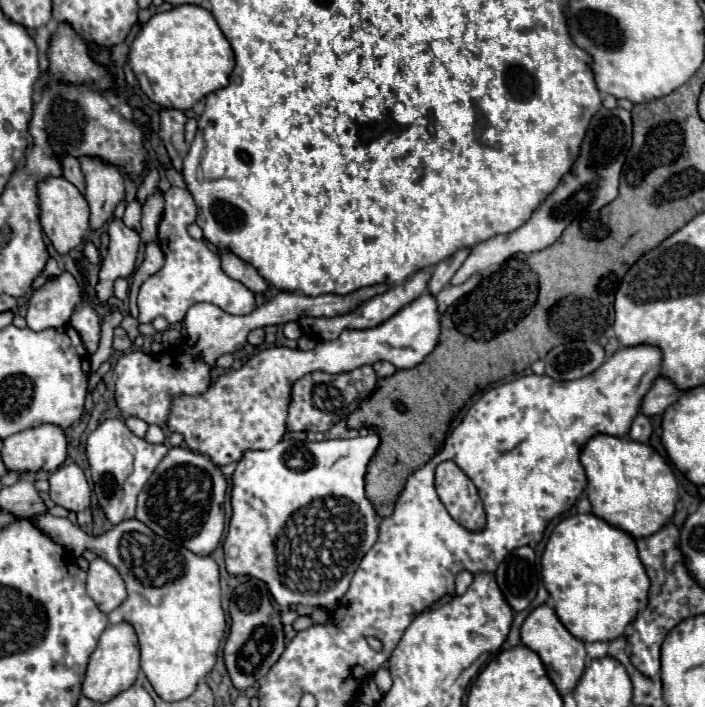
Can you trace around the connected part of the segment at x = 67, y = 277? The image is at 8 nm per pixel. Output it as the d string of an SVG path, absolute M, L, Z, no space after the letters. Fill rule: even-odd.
M62 272L54 280L36 288L28 296L26 322L32 330L60 328L68 324L78 304L78 282L70 272Z

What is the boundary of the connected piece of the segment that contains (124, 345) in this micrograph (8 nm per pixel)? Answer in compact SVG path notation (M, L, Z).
M116 328L116 330L114 330L114 342L112 342L112 348L118 350L118 352L126 352L130 346L132 346L132 342L128 340L126 332L122 330L122 328Z

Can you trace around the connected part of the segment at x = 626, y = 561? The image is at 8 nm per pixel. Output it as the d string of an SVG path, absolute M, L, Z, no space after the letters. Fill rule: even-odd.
M574 514L558 522L542 554L542 580L554 600L558 618L568 628L568 632L582 642L610 642L620 638L624 628L648 604L650 580L638 558L634 538L594 514Z

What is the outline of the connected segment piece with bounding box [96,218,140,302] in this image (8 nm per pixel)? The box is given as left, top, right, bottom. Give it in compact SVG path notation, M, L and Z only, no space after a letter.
M112 218L108 226L110 244L108 254L104 256L104 264L100 270L100 282L96 286L98 298L106 302L114 294L114 280L128 278L134 272L134 264L140 248L140 234L128 228L122 218Z

